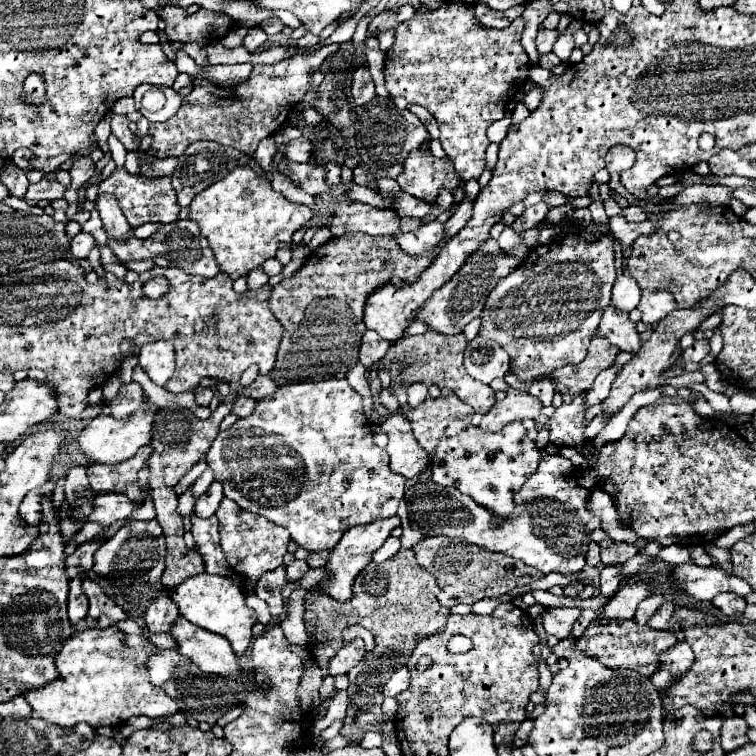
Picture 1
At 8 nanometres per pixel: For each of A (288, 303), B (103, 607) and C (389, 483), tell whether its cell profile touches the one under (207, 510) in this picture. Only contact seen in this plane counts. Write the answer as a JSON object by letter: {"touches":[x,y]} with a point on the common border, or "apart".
{"A":"apart","B":"apart","C":{"touches":[222,486]}}

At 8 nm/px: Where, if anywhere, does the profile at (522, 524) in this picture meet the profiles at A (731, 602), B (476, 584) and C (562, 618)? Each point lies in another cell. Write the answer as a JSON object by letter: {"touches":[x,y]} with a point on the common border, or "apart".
{"A":"apart","B":{"touches":[488,550]},"C":"apart"}

